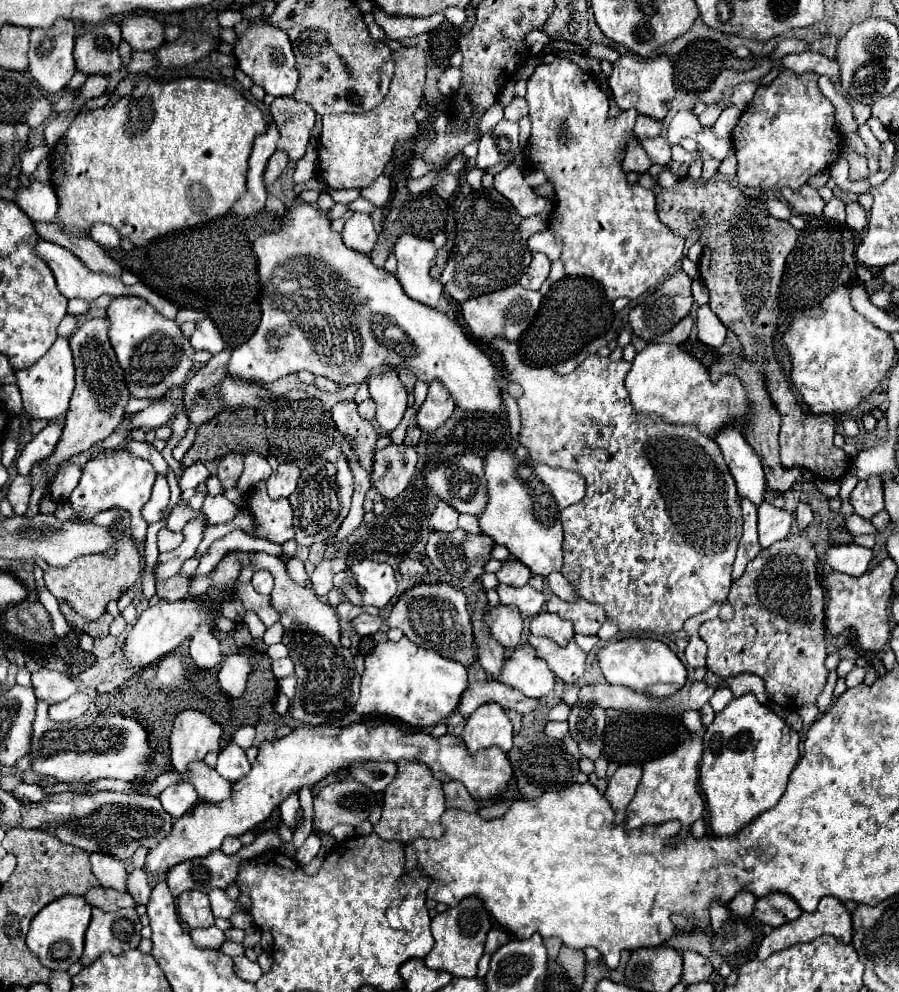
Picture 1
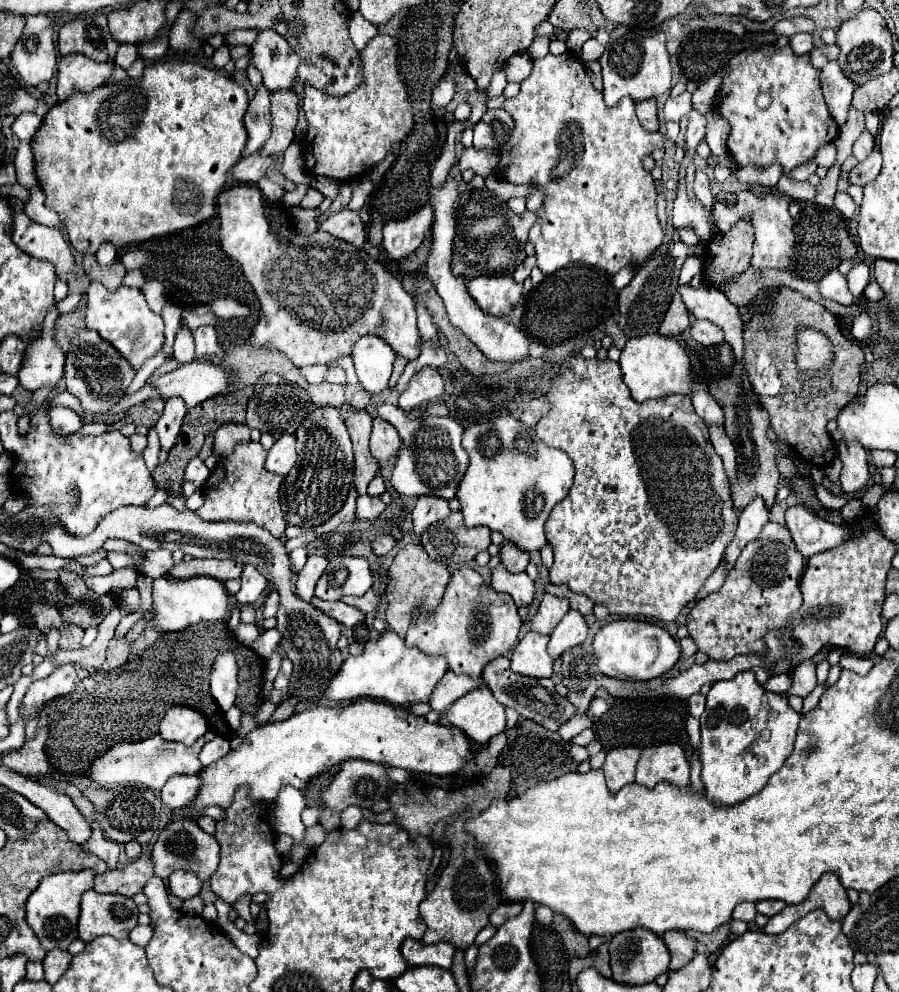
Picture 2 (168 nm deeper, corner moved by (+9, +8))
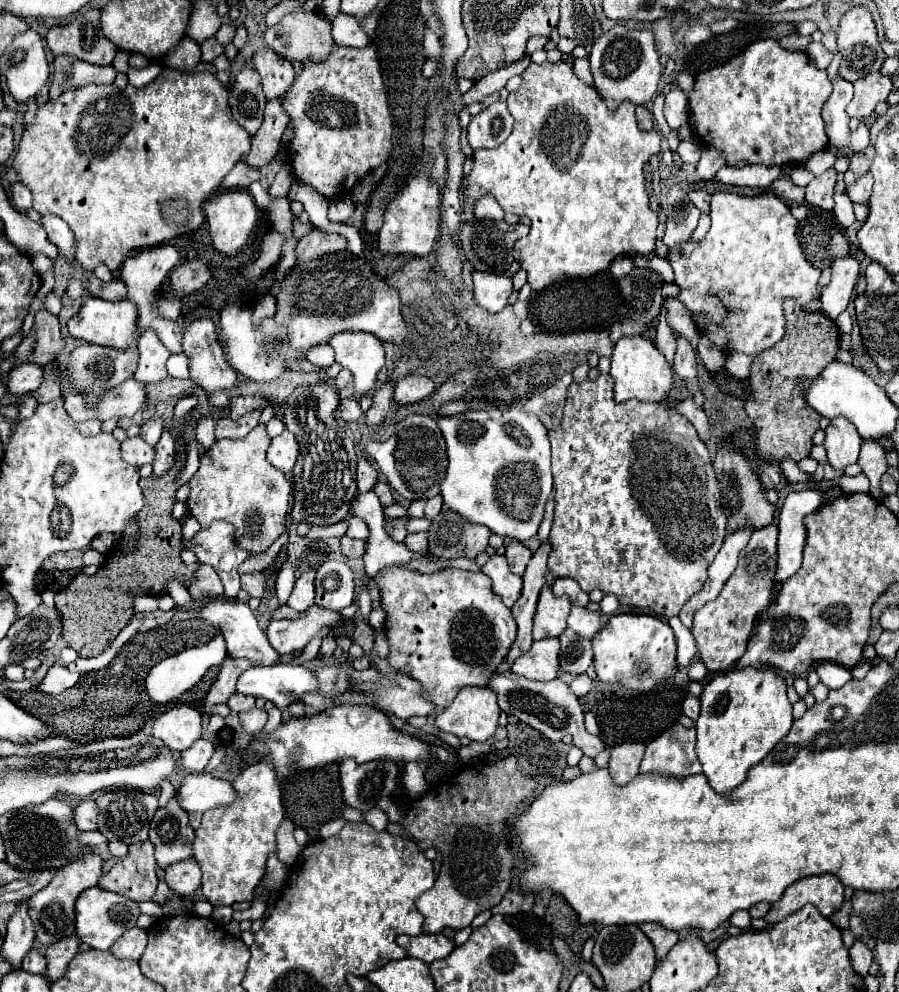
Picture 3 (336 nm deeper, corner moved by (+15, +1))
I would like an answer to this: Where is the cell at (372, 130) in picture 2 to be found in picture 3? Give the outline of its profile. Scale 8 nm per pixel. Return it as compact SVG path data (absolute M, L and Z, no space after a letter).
M373 44L365 48L339 48L333 46L327 62L305 62L305 70L297 76L291 90L283 98L283 108L291 118L295 136L291 140L291 166L295 176L313 186L325 198L339 198L351 192L351 188L373 168L383 164L391 154L393 118L387 106L387 94L383 84L381 66L377 60L377 48Z

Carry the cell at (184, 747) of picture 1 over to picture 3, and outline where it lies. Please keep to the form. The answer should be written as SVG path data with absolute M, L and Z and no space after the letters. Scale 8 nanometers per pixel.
M173 706L171 710L163 712L155 722L153 722L153 736L163 740L173 752L183 752L187 750L195 740L201 738L201 714L191 708L191 706Z

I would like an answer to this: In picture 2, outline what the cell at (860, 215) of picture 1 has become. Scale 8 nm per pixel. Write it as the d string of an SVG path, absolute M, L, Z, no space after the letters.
M841 191L835 195L835 207L843 213L845 219L851 219L855 215L855 209L857 209L853 199L847 193L841 193Z

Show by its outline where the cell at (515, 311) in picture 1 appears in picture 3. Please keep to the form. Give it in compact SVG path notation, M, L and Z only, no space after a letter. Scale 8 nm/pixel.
M473 272L473 296L475 302L485 308L487 312L499 312L507 306L507 300L513 292L511 278L509 276L497 276L497 274L483 274Z

